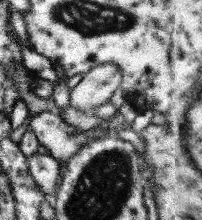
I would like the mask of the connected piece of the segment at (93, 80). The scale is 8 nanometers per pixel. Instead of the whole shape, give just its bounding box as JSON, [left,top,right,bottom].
[69,63,122,115]

